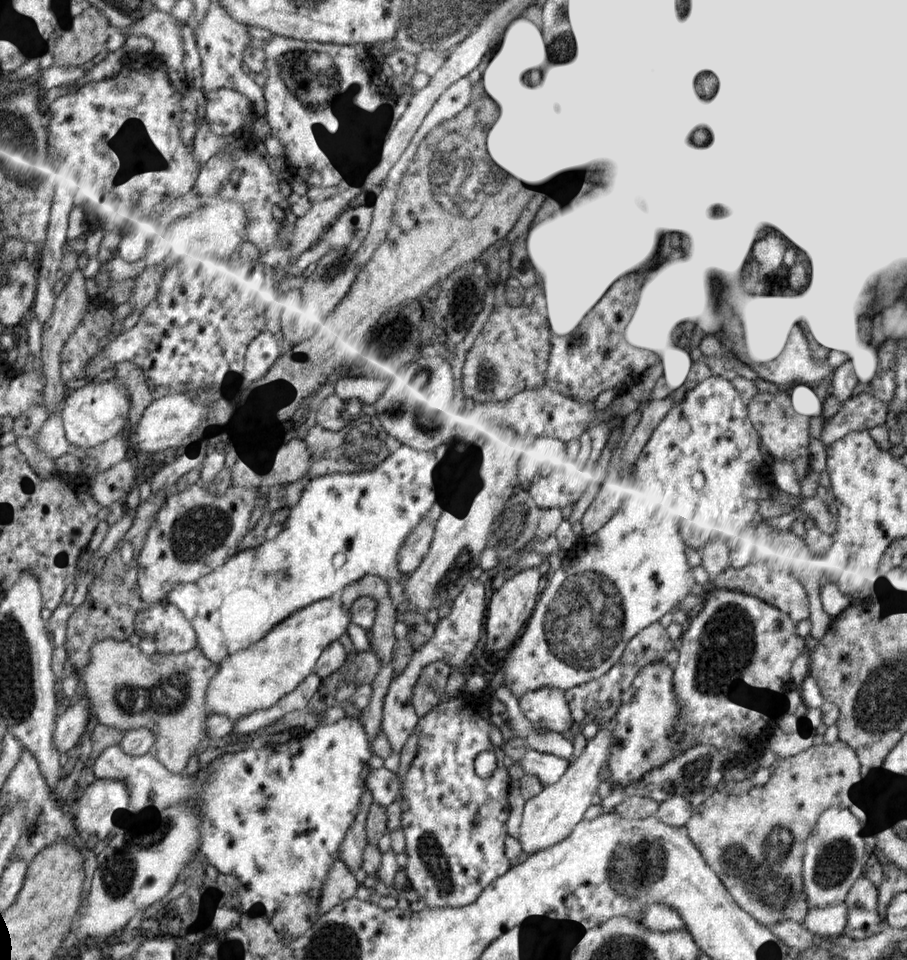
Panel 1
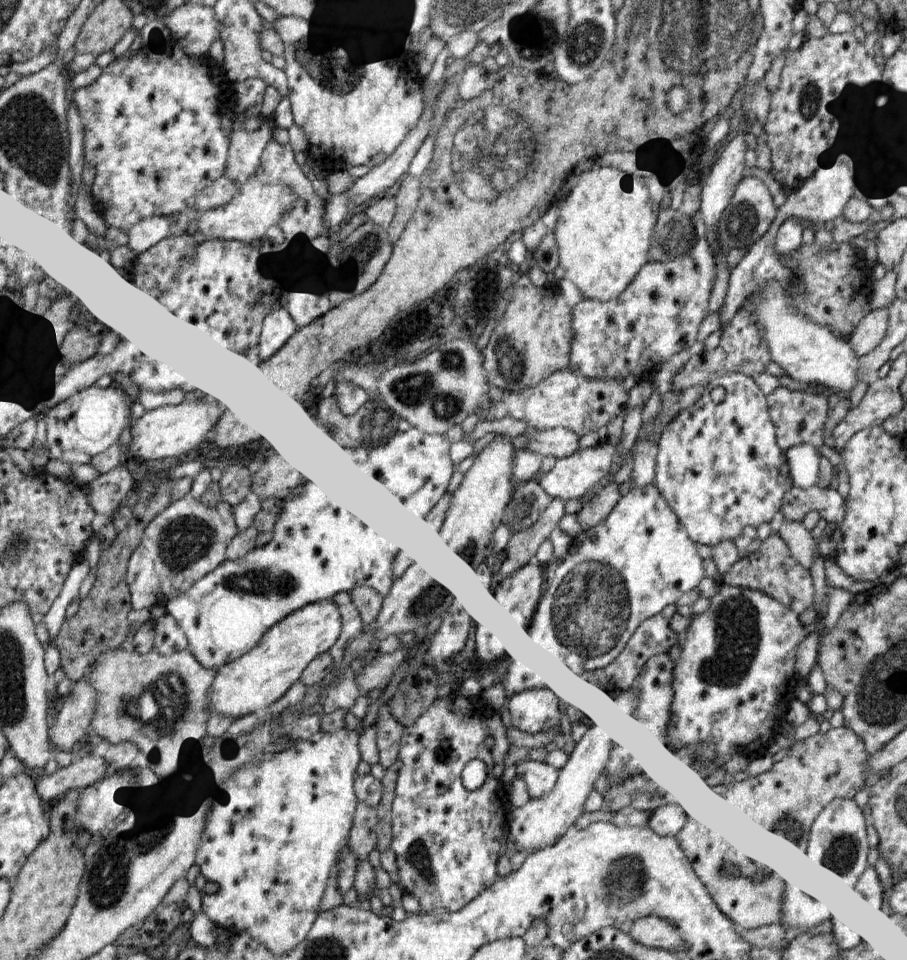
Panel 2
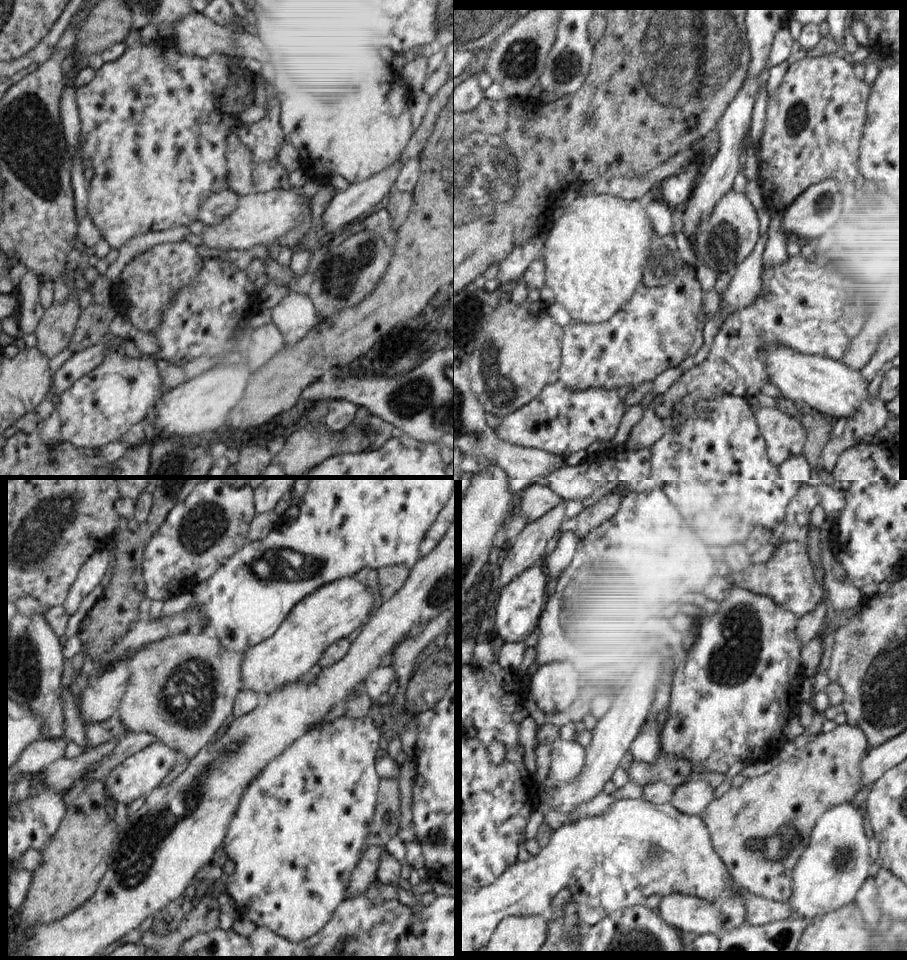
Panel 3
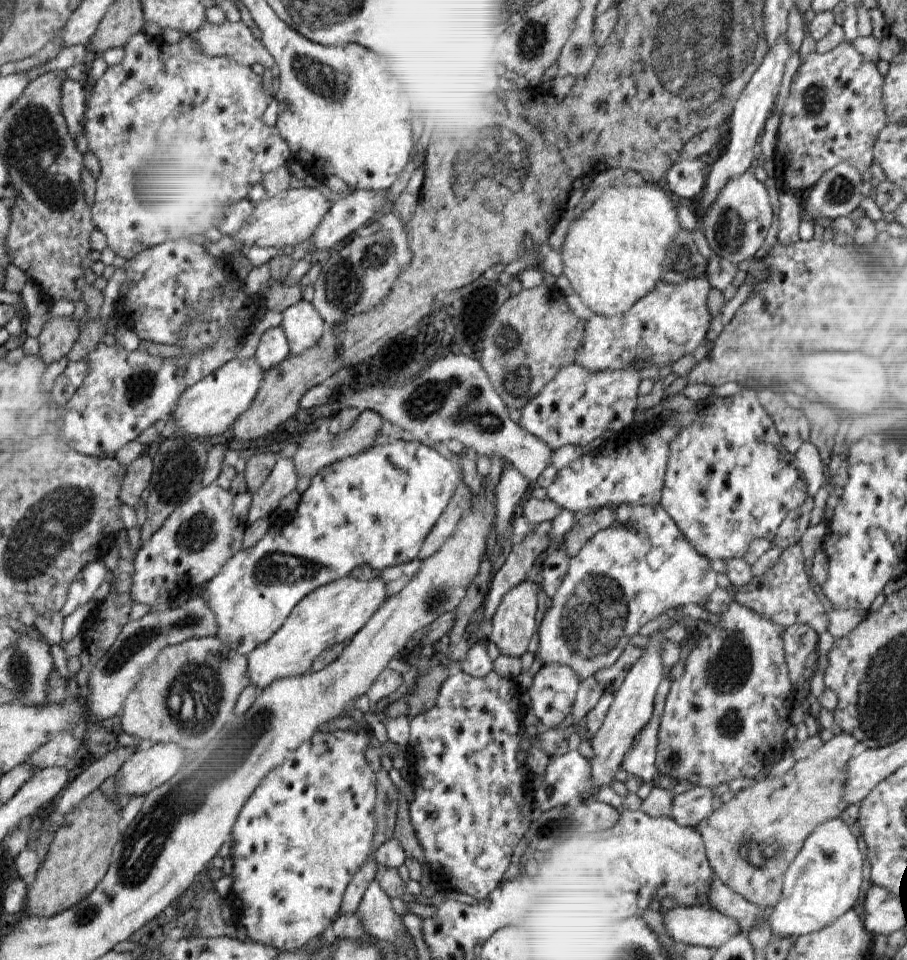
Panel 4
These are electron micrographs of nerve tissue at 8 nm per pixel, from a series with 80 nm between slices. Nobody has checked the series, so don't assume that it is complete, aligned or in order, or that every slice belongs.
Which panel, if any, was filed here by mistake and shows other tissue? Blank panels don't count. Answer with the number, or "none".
none

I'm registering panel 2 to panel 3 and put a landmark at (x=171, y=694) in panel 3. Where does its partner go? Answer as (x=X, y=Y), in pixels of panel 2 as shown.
(x=156, y=709)

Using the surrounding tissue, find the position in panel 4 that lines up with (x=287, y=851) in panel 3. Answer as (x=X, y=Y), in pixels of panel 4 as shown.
(x=280, y=856)

